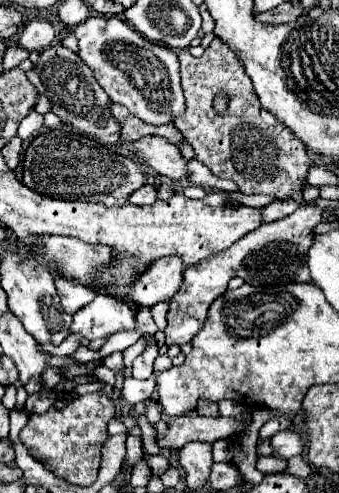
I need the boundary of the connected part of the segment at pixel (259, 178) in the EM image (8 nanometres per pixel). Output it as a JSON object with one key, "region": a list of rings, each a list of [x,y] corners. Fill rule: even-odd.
{"region":[[[215,38],[201,58],[193,58],[189,50],[181,50],[179,62],[181,62],[181,86],[183,86],[187,108],[185,108],[185,116],[175,120],[175,126],[183,132],[185,140],[193,146],[195,158],[203,162],[217,178],[233,180],[243,194],[267,194],[273,196],[275,200],[287,200],[295,192],[303,192],[307,186],[307,172],[311,168],[307,148],[301,140],[297,140],[291,134],[287,126],[279,124],[273,114],[269,114],[267,110],[263,112],[259,98],[253,90],[251,78],[247,76],[239,54],[233,48],[229,48],[221,38]],[[217,92],[225,92],[229,96],[229,108],[223,116],[215,114],[213,110],[213,96]]]}

